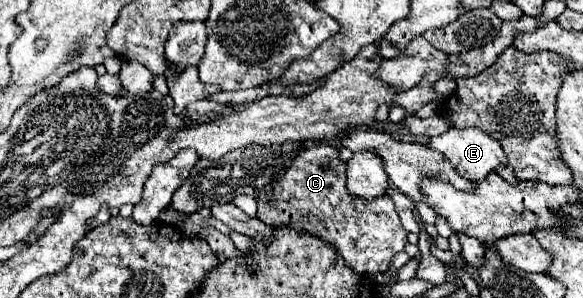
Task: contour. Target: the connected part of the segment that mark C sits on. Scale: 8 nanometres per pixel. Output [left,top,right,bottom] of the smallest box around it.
[257,145,407,275]

